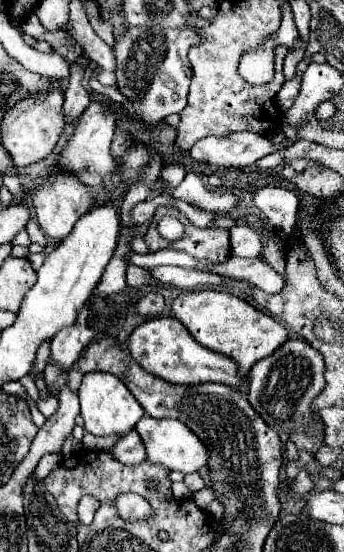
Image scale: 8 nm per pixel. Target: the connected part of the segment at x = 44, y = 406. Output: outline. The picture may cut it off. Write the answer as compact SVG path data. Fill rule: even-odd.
M43 391L41 399L37 401L37 407L45 417L51 417L55 413L55 409L57 409L57 403L59 403L57 395L49 395L49 391Z

